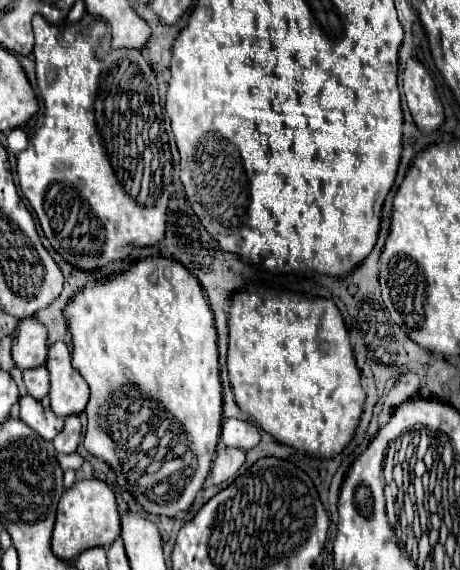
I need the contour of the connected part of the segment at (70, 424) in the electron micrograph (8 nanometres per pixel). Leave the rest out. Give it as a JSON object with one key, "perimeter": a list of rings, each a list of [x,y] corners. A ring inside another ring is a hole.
{"perimeter":[[[66,416],[64,428],[62,428],[60,434],[52,440],[56,452],[58,452],[58,454],[70,454],[70,452],[76,452],[78,442],[80,442],[80,432],[82,432],[80,418],[78,418],[78,416]]]}

